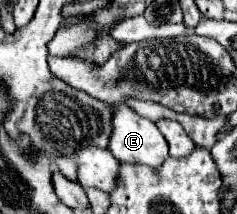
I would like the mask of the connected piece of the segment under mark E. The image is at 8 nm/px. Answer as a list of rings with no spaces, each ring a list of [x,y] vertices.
[[[126,104],[114,106],[114,116],[112,116],[112,140],[110,140],[110,152],[114,154],[114,158],[118,162],[126,162],[126,164],[144,164],[148,168],[158,170],[166,158],[168,158],[168,142],[164,140],[162,132],[158,130],[158,126],[154,122],[150,122],[148,118],[138,116],[132,108],[128,108]]]

